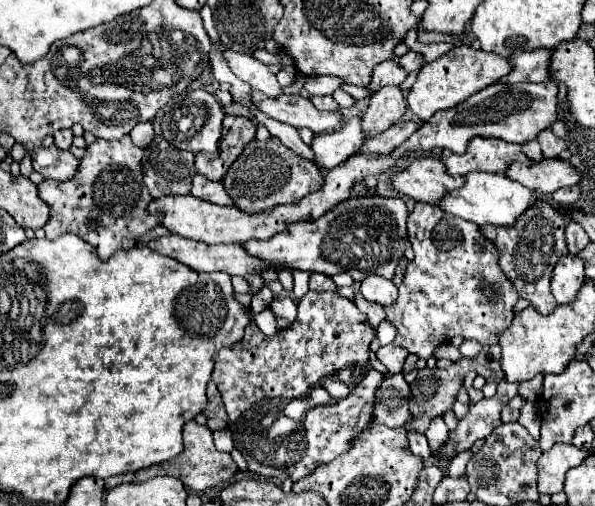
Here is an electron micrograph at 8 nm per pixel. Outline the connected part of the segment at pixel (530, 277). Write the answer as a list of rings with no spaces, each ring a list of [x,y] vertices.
[[[539,199],[529,211],[525,211],[525,215],[521,215],[521,219],[517,219],[517,223],[513,223],[513,227],[481,227],[485,239],[489,239],[499,251],[501,271],[505,271],[513,287],[517,287],[519,297],[527,299],[541,315],[549,315],[557,307],[549,289],[549,279],[555,263],[569,253],[565,245],[565,225],[567,221],[557,209],[549,201]]]

